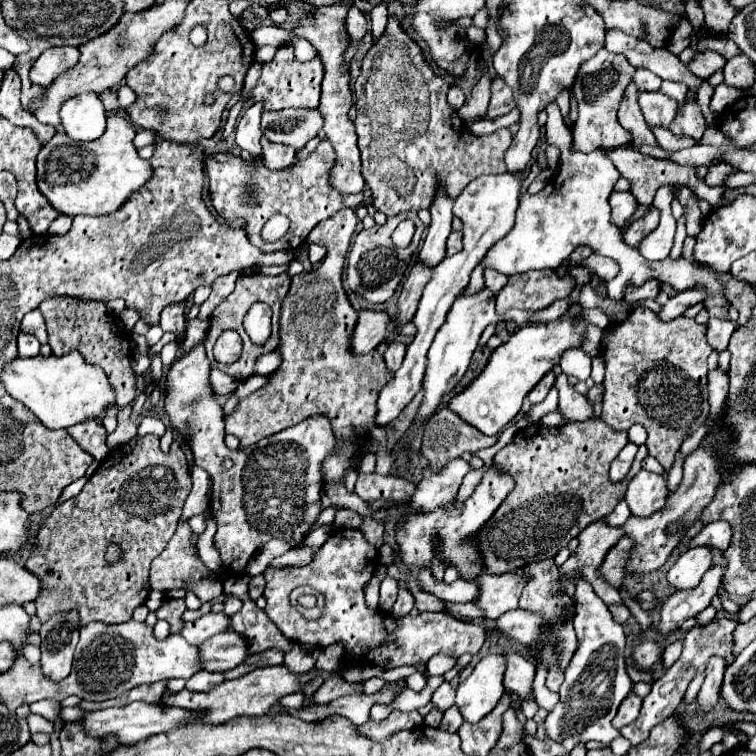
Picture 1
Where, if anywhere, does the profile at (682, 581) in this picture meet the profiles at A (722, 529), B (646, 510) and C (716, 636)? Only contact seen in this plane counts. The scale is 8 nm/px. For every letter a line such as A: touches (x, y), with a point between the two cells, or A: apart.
A: touches (701, 546)
B: apart
C: apart

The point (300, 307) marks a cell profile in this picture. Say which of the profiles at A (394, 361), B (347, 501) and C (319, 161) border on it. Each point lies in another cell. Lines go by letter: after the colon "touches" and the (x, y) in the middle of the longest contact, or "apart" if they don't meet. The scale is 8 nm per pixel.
A: touches (385, 364)
B: touches (333, 482)
C: touches (321, 222)

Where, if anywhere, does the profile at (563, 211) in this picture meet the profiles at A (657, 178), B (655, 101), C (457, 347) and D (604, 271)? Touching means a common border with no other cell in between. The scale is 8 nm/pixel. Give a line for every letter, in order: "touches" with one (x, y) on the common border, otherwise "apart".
A: touches (613, 163)
B: apart
C: touches (475, 293)
D: touches (612, 259)

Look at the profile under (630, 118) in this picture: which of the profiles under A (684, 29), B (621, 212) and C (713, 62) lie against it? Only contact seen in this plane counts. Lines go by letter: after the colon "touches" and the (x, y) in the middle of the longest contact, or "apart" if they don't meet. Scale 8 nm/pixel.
A: apart
B: apart
C: apart

